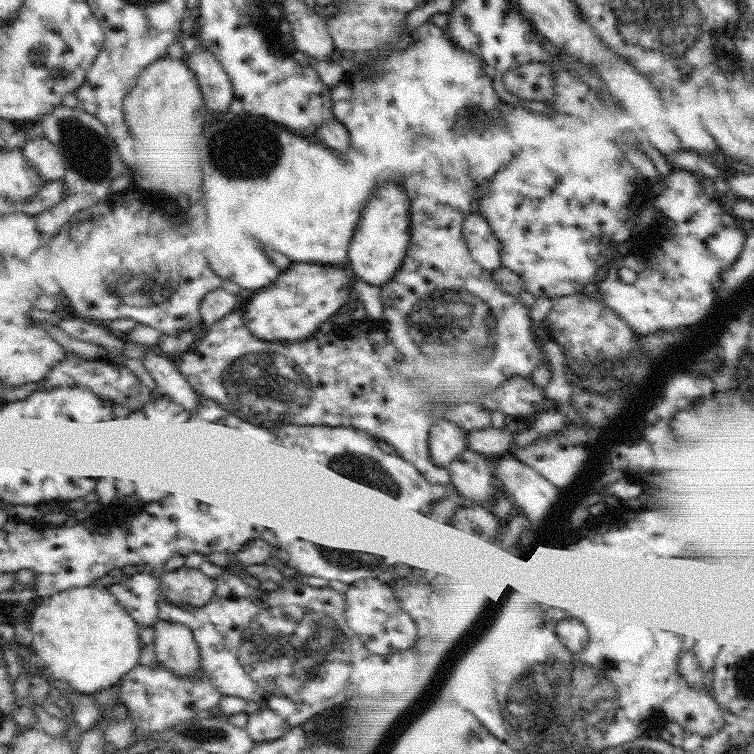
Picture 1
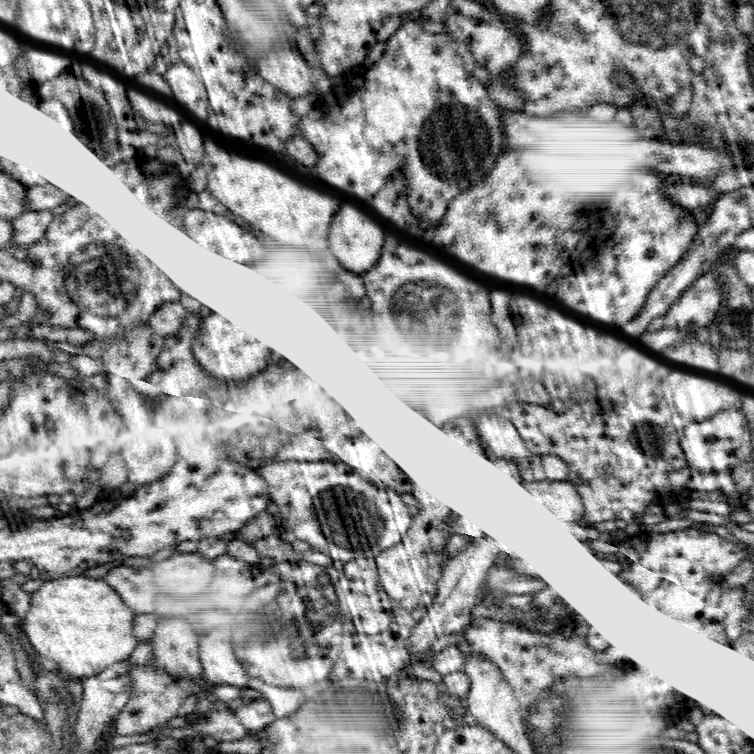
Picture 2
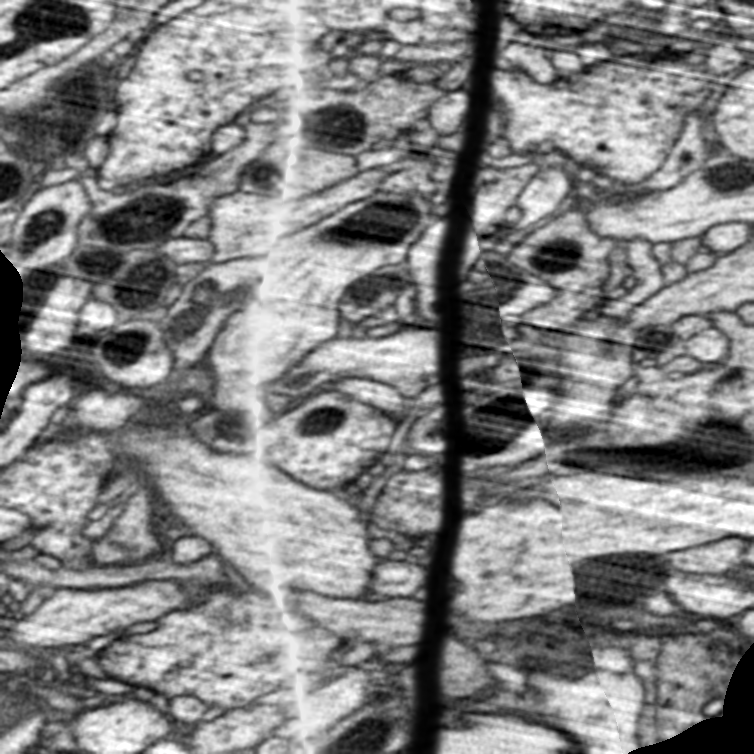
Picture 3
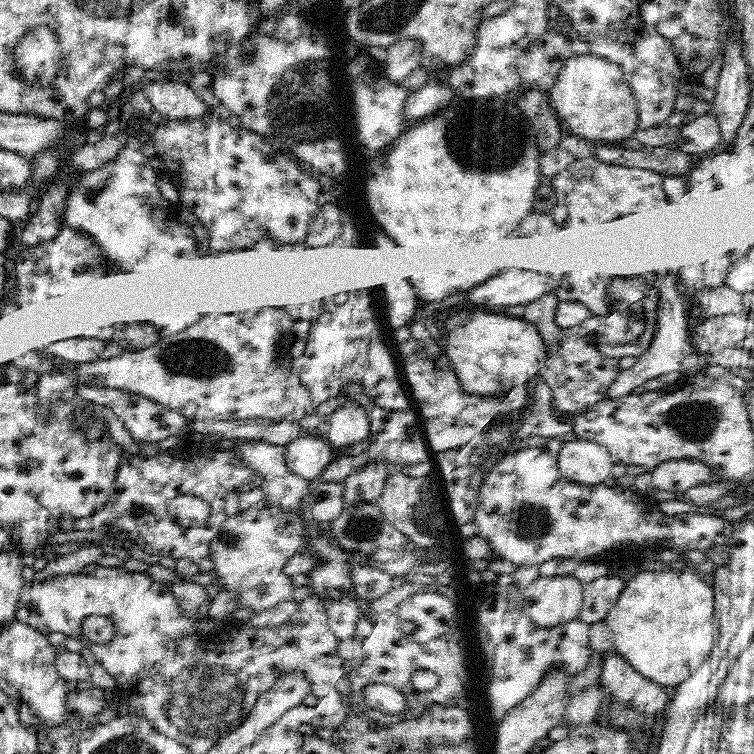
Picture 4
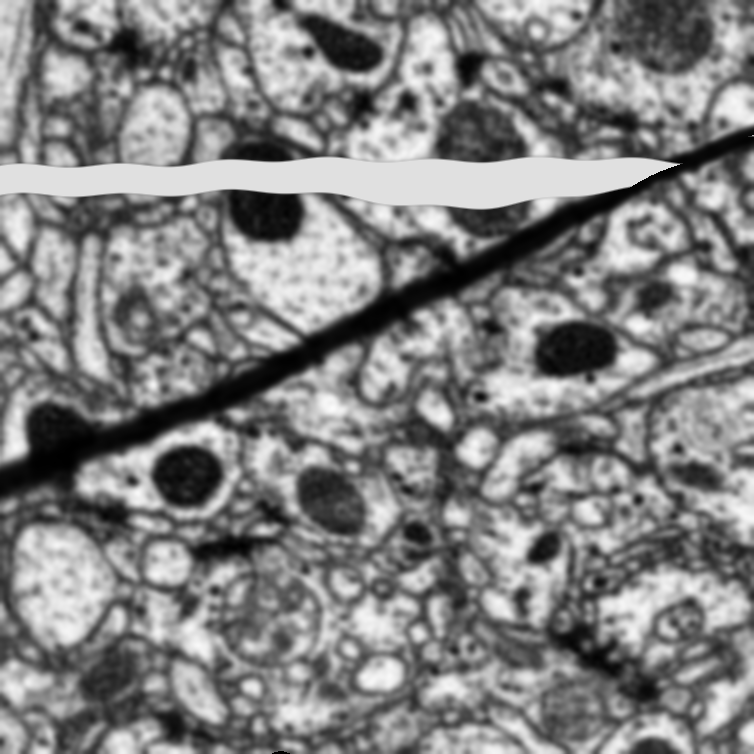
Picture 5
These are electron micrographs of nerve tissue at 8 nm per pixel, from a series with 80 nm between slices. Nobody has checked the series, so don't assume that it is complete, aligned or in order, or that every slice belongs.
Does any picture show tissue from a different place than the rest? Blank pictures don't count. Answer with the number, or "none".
3

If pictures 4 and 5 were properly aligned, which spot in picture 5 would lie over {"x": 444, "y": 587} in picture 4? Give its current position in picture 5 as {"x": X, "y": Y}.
{"x": 323, "y": 555}

